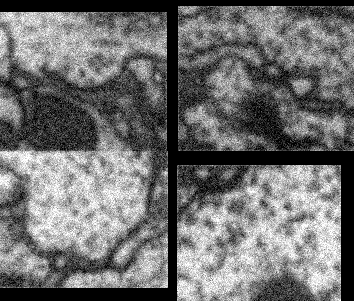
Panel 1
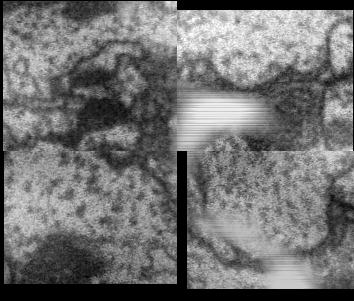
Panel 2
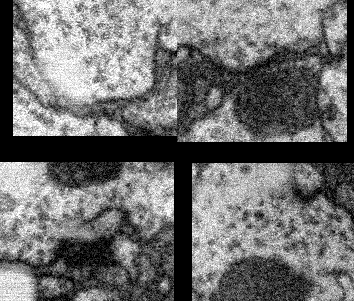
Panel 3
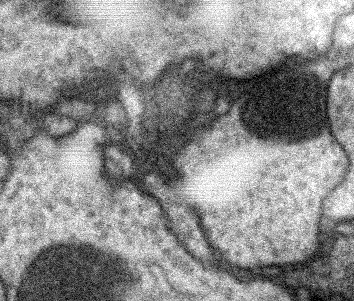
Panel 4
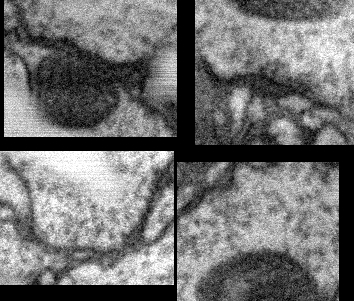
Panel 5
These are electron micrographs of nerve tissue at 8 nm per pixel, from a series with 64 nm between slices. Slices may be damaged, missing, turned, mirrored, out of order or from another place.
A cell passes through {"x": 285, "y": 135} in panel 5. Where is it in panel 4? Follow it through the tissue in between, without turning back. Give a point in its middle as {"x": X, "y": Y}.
{"x": 90, "y": 136}

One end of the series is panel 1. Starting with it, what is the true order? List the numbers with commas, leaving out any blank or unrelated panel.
1, 2, 3, 4, 5

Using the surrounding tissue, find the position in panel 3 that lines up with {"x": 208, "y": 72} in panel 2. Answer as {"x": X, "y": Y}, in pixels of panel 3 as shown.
{"x": 202, "y": 54}

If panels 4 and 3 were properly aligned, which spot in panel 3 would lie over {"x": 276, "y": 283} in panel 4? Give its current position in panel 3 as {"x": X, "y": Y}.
{"x": 112, "y": 117}

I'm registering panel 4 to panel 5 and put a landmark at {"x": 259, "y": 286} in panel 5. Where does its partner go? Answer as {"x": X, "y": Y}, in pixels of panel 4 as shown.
{"x": 78, "y": 275}

